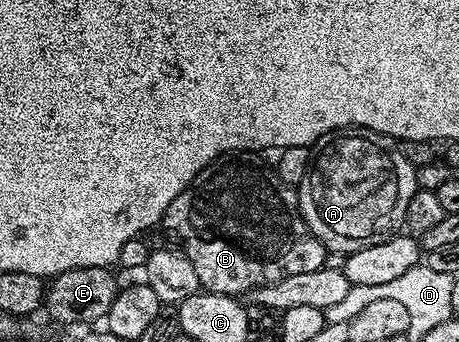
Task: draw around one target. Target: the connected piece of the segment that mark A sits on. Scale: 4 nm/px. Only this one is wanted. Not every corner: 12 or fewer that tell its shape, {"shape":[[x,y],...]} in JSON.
{"shape":[[338,130],[296,185],[331,254],[403,228],[419,189],[399,142]]}

